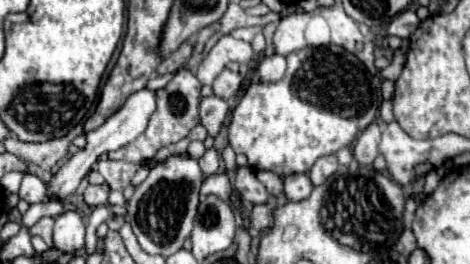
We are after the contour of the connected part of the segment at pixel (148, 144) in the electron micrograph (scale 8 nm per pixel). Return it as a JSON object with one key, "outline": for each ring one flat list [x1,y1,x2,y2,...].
{"outline":[[180,68,176,72,176,76,164,88,160,88,156,92,158,108,152,114,146,132,140,138,136,138,136,142,130,142,128,146,124,146,124,150,116,150,116,152,108,154,108,158,110,160,124,160,124,162,140,164,144,160,152,160,160,148,164,148,168,144,176,144,182,138,186,138,190,134,190,130,200,124,200,116,198,116,200,90,202,90,200,80,188,68]]}

